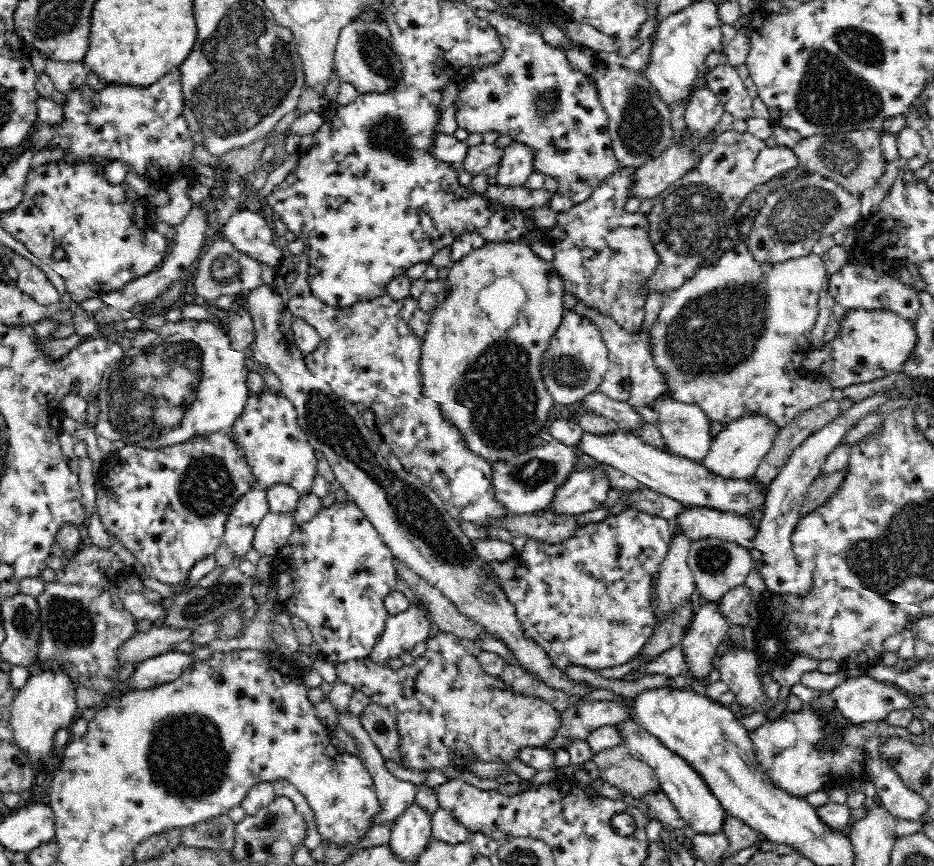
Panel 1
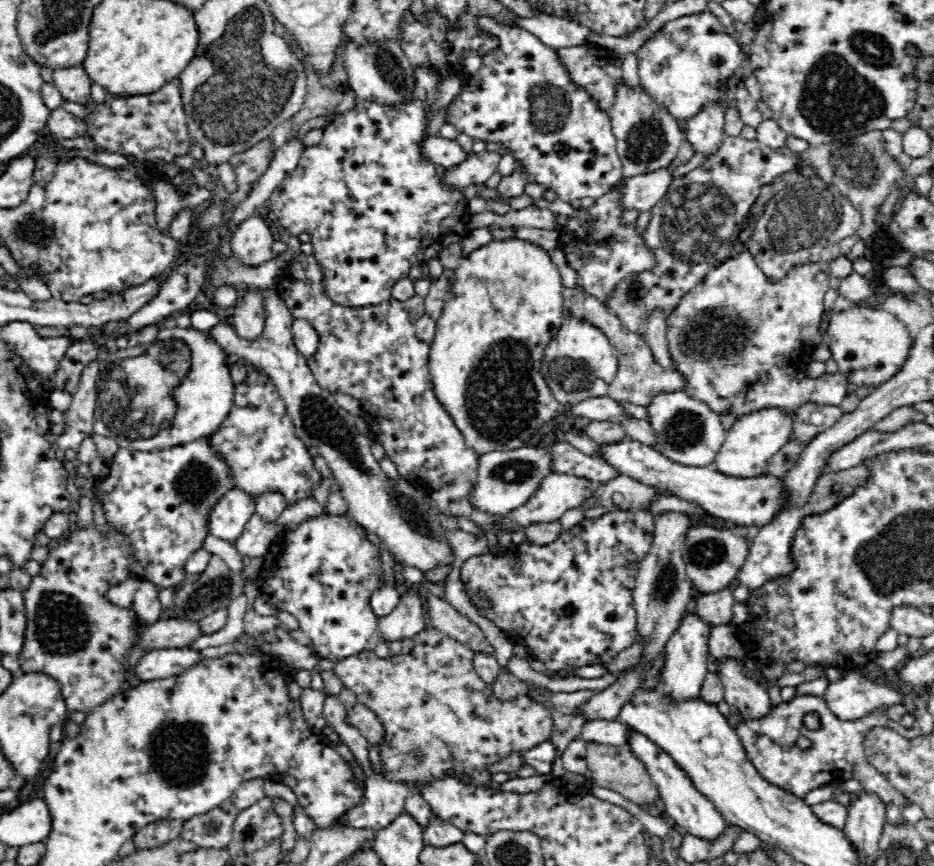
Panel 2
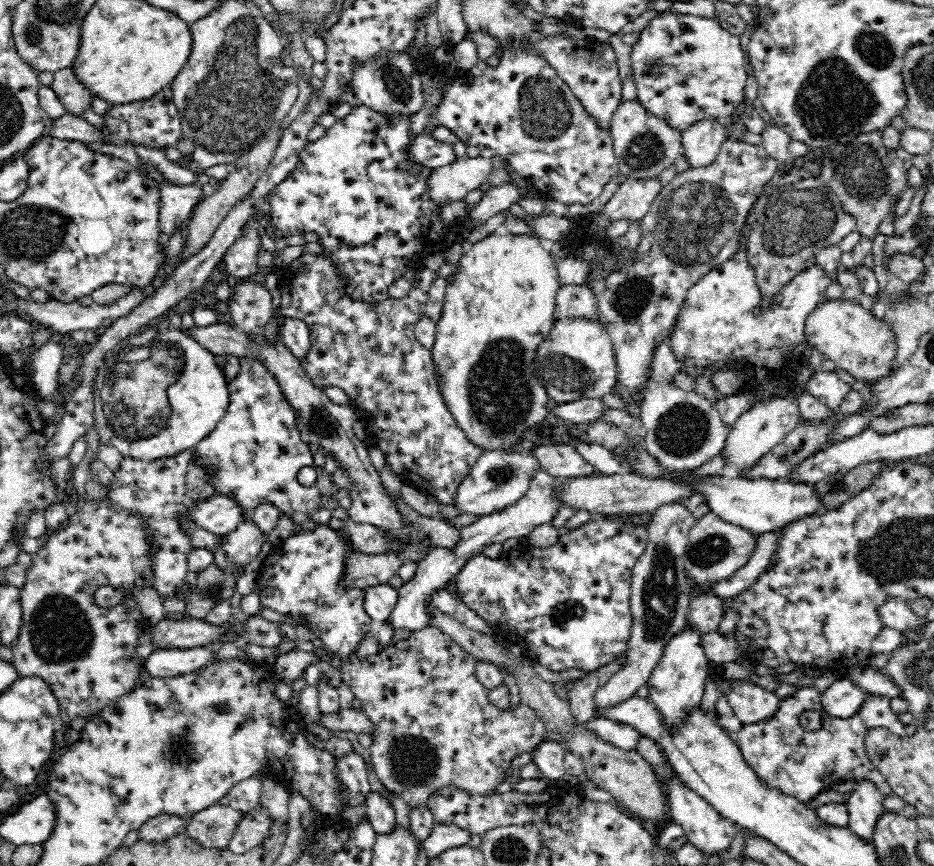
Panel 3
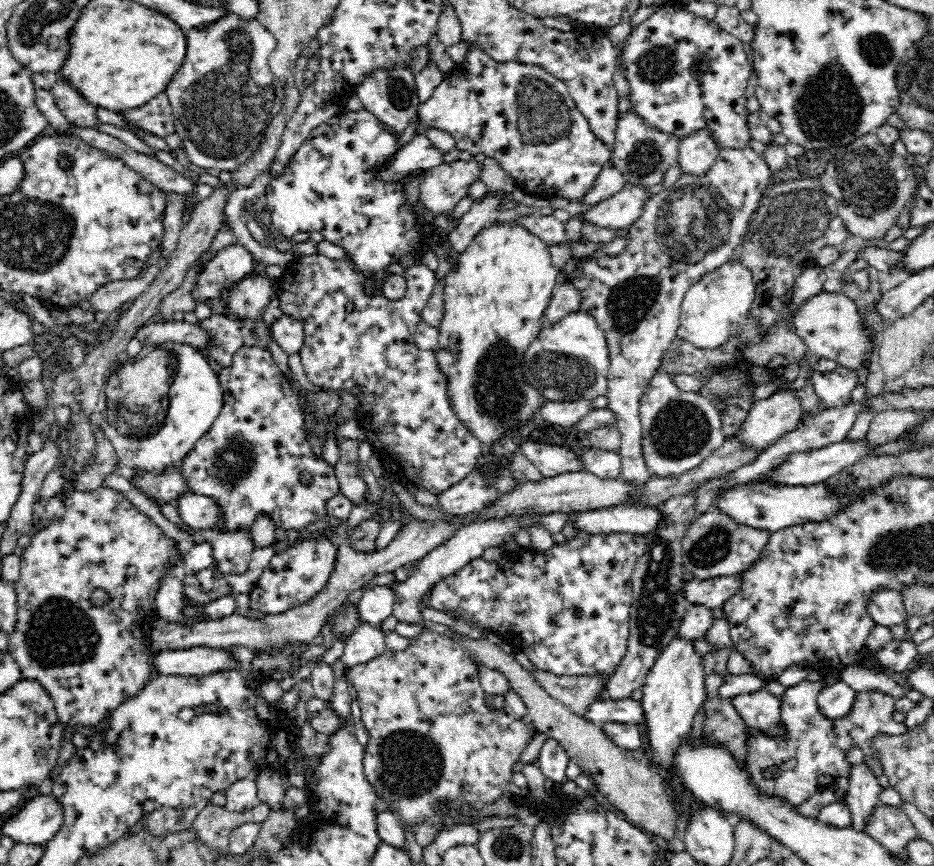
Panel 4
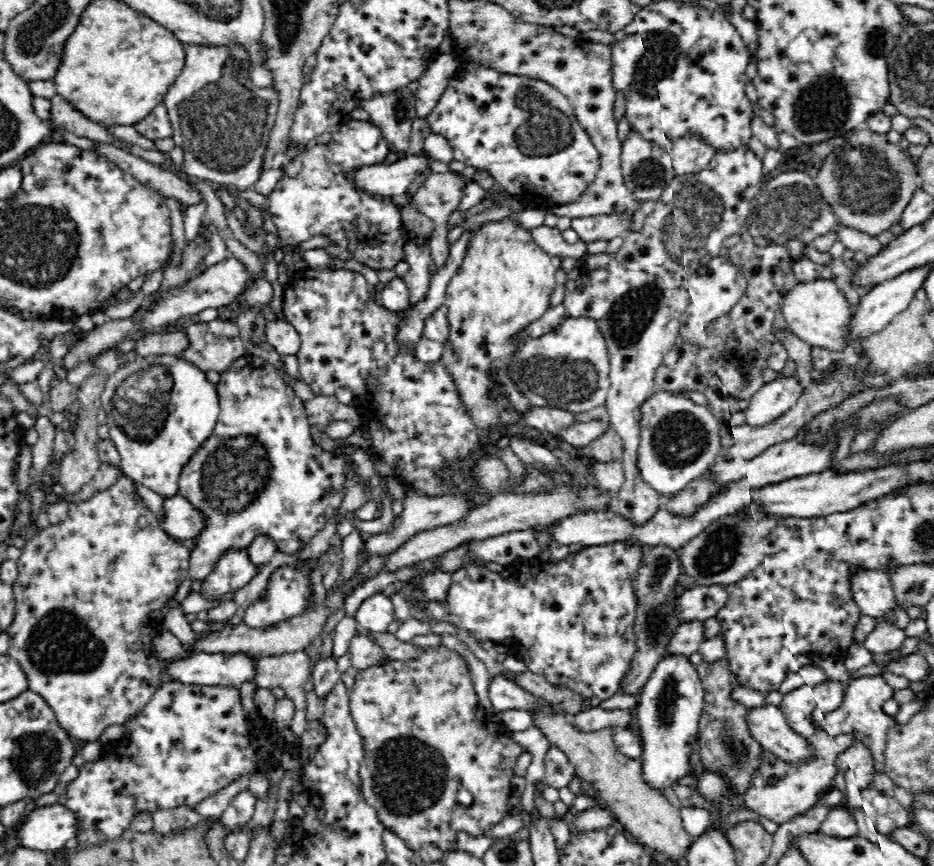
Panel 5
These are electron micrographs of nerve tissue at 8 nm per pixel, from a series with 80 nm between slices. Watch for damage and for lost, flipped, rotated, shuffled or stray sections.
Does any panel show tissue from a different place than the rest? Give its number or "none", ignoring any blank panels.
none

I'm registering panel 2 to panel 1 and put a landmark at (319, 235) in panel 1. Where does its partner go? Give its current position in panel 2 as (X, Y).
(326, 238)

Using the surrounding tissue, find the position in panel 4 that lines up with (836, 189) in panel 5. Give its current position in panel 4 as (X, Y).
(838, 197)

